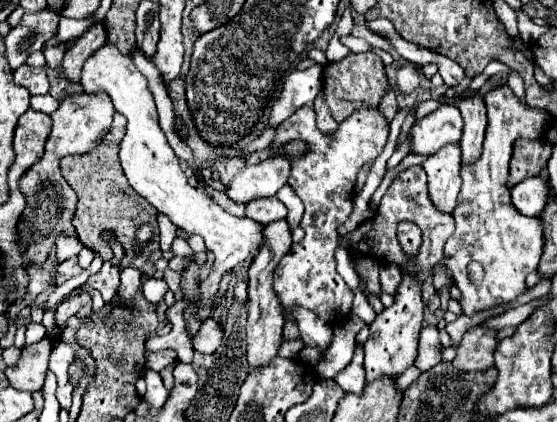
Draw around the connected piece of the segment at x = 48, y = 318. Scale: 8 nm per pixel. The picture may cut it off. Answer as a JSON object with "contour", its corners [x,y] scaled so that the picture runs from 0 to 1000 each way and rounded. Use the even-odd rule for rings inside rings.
{"contour":[[[122,697],[111,706],[111,711],[101,720],[95,730],[79,737],[77,756],[75,756],[75,770],[83,777],[84,787],[93,789],[104,780],[99,765],[99,735],[108,723],[108,718],[113,718],[115,711],[126,706],[127,697]]]}

